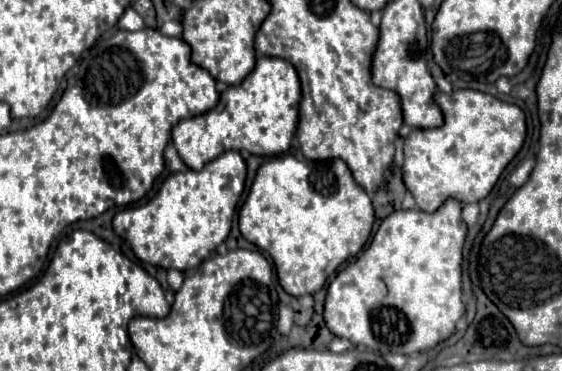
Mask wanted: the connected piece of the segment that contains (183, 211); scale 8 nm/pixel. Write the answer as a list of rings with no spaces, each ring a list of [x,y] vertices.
[[[239,151],[221,153],[201,171],[171,173],[161,183],[157,195],[145,205],[119,211],[113,217],[113,231],[119,237],[123,235],[145,263],[179,271],[193,269],[227,239],[237,201],[245,187],[245,175],[247,167]]]

